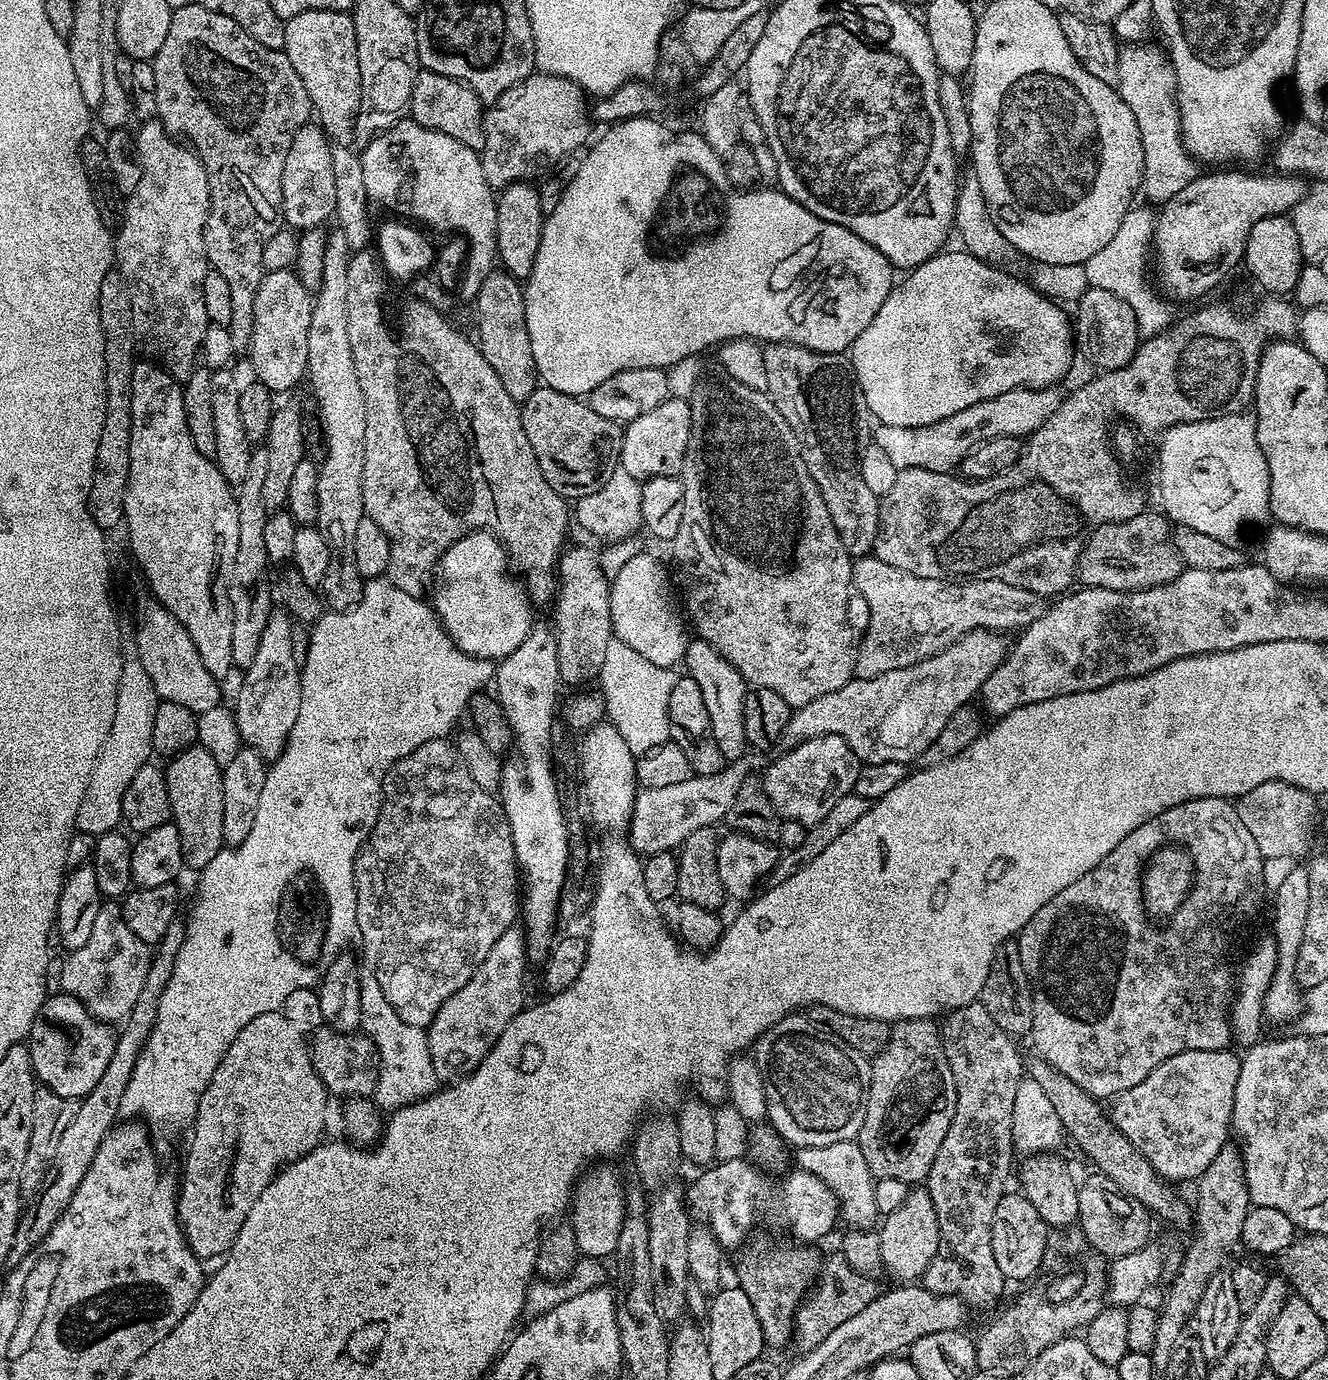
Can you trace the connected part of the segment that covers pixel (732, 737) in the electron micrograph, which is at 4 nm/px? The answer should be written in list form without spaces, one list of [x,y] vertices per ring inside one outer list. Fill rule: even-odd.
[[[699,638],[689,639],[682,664],[683,667],[688,667],[685,668],[686,675],[694,678],[694,682],[698,682],[699,688],[702,689],[702,698],[706,701],[706,710],[710,714],[710,730],[714,730],[714,742],[718,742],[718,750],[722,750],[725,761],[735,762],[741,759],[745,755],[744,751],[749,751],[750,748],[746,738],[746,725],[742,723],[742,706],[746,691],[742,674],[738,674],[738,670],[734,670],[734,666],[730,666],[730,662],[726,662],[726,658],[722,658],[722,654],[714,650],[714,646]]]

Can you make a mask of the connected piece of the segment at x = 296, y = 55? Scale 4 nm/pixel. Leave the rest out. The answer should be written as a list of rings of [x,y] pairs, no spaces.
[[[308,10],[285,21],[283,52],[297,71],[318,122],[335,147],[351,147],[354,122],[361,106],[361,70],[358,65],[357,35],[348,12]]]

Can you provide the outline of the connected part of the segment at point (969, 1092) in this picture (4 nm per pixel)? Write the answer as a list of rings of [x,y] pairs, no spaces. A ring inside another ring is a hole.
[[[980,1002],[947,1013],[942,1020],[942,1035],[946,1062],[950,1062],[950,1074],[954,1074],[956,1113],[954,1122],[950,1122],[950,1130],[946,1130],[946,1138],[942,1138],[942,1147],[934,1158],[934,1166],[930,1166],[926,1181],[930,1200],[934,1202],[934,1214],[938,1214],[940,1241],[930,1266],[924,1271],[922,1284],[939,1296],[957,1296],[973,1309],[988,1308],[999,1302],[1006,1287],[1002,1270],[998,1270],[998,1262],[994,1258],[992,1227],[994,1210],[998,1210],[998,1202],[1006,1195],[1008,1175],[1014,1172],[1014,1094],[1018,1090],[1018,1082],[1025,1075],[1026,1064],[1024,1060],[1020,1061],[1017,1041],[994,1022],[986,1006]]]

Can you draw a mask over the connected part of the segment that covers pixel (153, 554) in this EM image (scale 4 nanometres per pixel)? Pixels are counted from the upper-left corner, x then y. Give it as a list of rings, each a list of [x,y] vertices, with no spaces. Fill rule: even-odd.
[[[136,362],[132,366],[130,478],[122,513],[126,544],[131,559],[133,556],[140,563],[140,568],[152,587],[149,588],[151,595],[159,600],[163,608],[170,610],[170,614],[174,614],[178,622],[182,622],[206,670],[210,670],[212,676],[224,678],[234,668],[234,650],[230,639],[234,630],[230,578],[237,565],[240,537],[236,494],[233,485],[217,470],[215,463],[200,454],[198,446],[194,446],[194,438],[190,438],[190,430],[186,426],[183,387],[159,364],[143,363]]]

